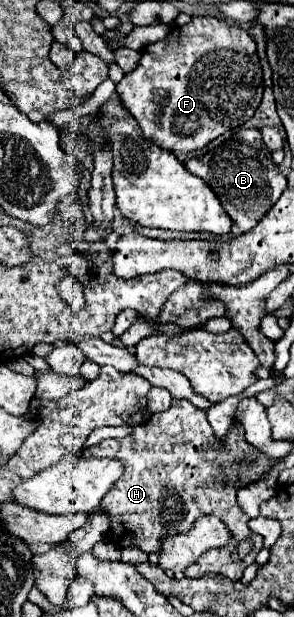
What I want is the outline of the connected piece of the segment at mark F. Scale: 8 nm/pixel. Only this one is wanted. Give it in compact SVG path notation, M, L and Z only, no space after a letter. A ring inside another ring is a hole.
M193 17L191 23L173 27L163 41L147 45L141 51L137 69L117 83L117 93L149 141L167 151L193 153L253 117L263 95L263 71L255 41L245 29L225 19Z

